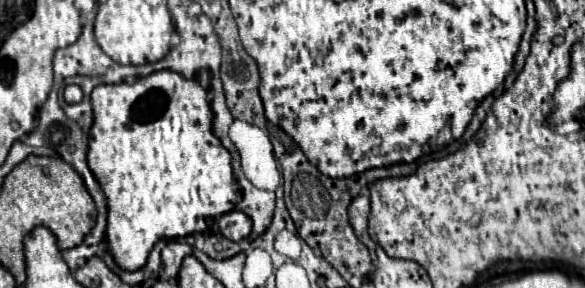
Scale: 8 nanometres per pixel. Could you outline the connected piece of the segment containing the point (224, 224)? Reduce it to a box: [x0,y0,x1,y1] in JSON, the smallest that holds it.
[217,211,251,241]

